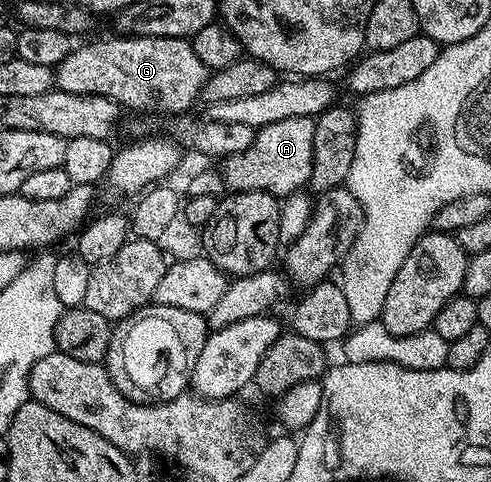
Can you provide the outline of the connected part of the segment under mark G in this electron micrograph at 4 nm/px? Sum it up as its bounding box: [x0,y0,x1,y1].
[54,35,208,117]

